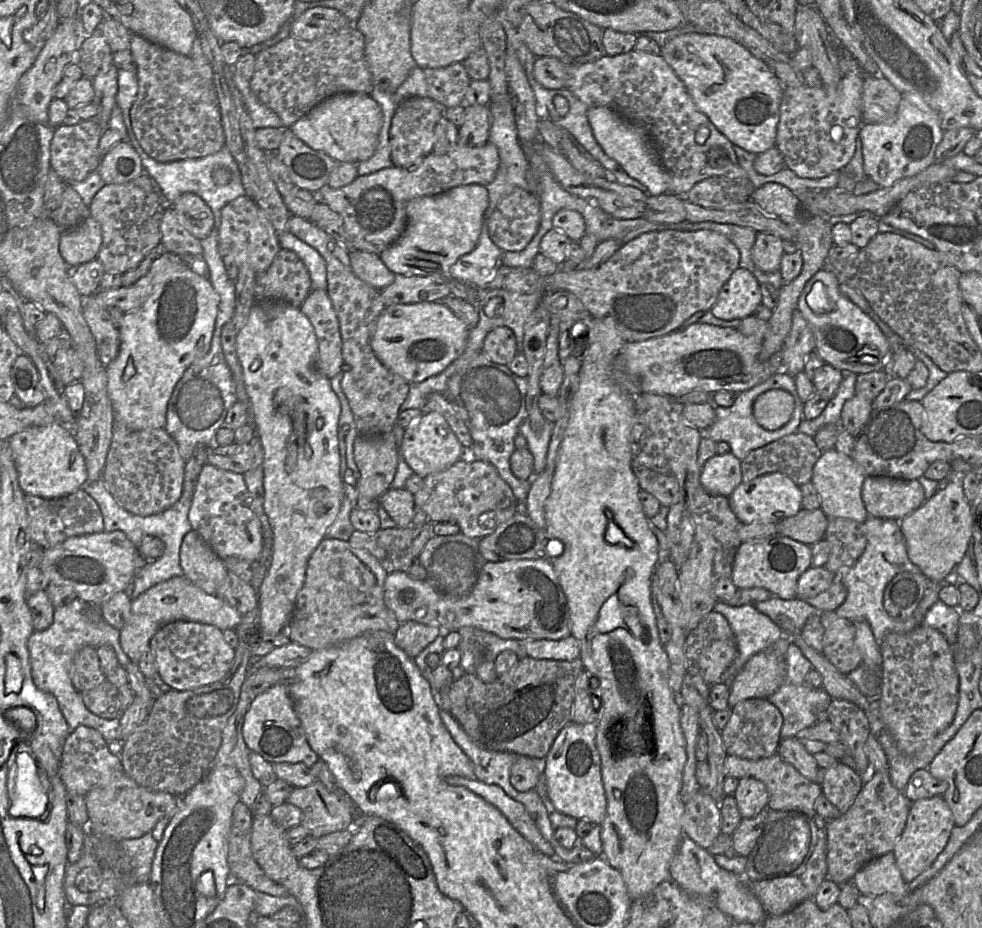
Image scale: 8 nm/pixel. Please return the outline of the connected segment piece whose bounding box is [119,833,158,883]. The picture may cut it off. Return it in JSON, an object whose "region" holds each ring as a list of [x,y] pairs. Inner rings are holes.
{"region":[[[151,833],[140,838],[123,839],[121,847],[130,857],[135,883],[148,883],[158,842]]]}

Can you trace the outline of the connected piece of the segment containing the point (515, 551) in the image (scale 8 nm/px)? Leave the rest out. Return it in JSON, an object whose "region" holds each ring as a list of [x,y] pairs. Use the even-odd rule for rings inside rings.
{"region":[[[516,512],[503,522],[494,533],[480,539],[479,550],[486,562],[531,559],[552,563],[564,554],[565,545],[559,539],[549,539],[546,528],[538,526],[527,514]]]}

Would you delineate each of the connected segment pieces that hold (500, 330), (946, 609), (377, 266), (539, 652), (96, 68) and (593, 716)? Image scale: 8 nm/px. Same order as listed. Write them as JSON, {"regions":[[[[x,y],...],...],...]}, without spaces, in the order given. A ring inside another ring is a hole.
{"regions":[[[[506,326],[494,328],[487,334],[481,352],[492,362],[507,365],[517,353],[513,331]]],[[[938,600],[924,617],[923,625],[936,629],[953,646],[956,642],[961,611]]],[[[351,250],[348,253],[354,274],[378,291],[389,286],[395,278],[378,255],[370,252]]],[[[572,635],[559,640],[530,640],[524,642],[524,651],[533,659],[573,661],[580,658],[581,643]]],[[[99,26],[83,40],[79,55],[83,77],[92,79],[113,66],[112,51]]],[[[584,670],[579,676],[575,688],[572,708],[572,722],[578,724],[596,723],[598,720],[599,701],[591,688],[592,675]]]]}

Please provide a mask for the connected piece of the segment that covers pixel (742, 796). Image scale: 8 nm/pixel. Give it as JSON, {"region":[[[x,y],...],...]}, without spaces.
{"region":[[[755,778],[739,779],[733,796],[742,818],[755,817],[768,807],[768,790],[764,783]]]}

